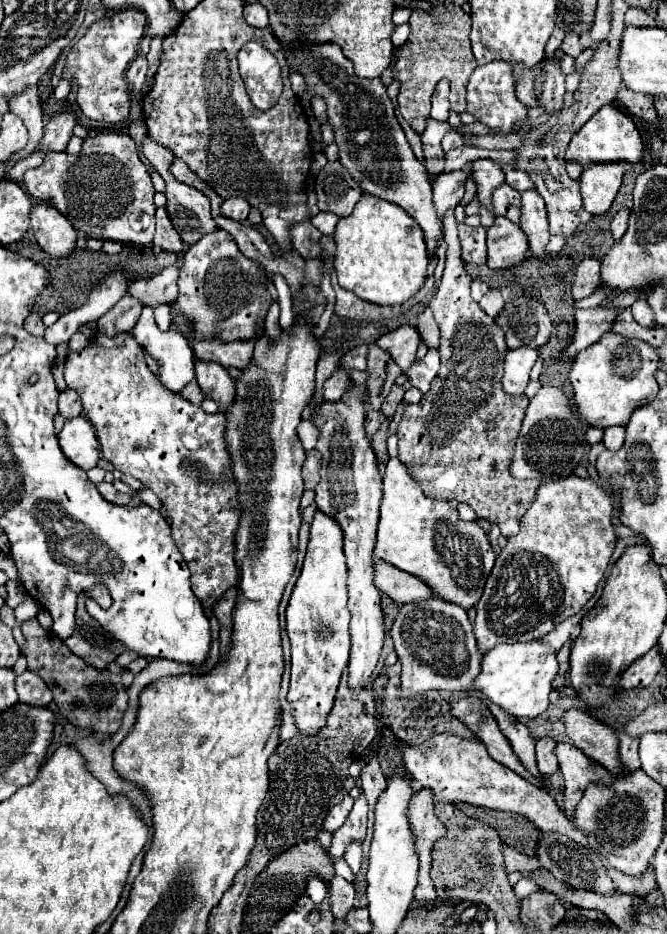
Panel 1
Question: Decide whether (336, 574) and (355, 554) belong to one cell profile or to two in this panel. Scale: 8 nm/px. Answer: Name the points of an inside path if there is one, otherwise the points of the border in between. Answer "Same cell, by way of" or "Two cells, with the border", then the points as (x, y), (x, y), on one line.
Two cells, with the border (318, 509), (338, 521), (343, 531), (343, 552), (348, 568), (347, 606), (351, 617), (349, 624), (350, 653)

